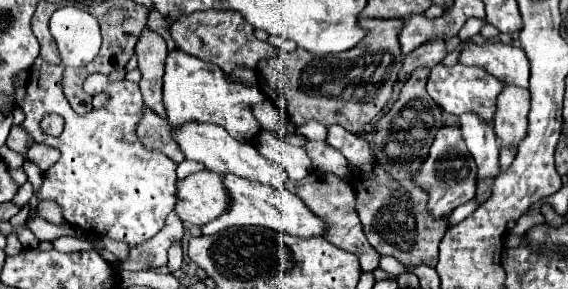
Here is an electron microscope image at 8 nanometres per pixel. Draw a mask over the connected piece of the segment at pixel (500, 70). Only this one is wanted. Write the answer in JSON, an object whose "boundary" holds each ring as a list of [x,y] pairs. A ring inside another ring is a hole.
{"boundary":[[[470,38],[462,40],[462,52],[458,62],[464,66],[480,66],[494,74],[504,84],[514,84],[528,88],[530,66],[522,48],[504,42],[484,42],[476,44]]]}

